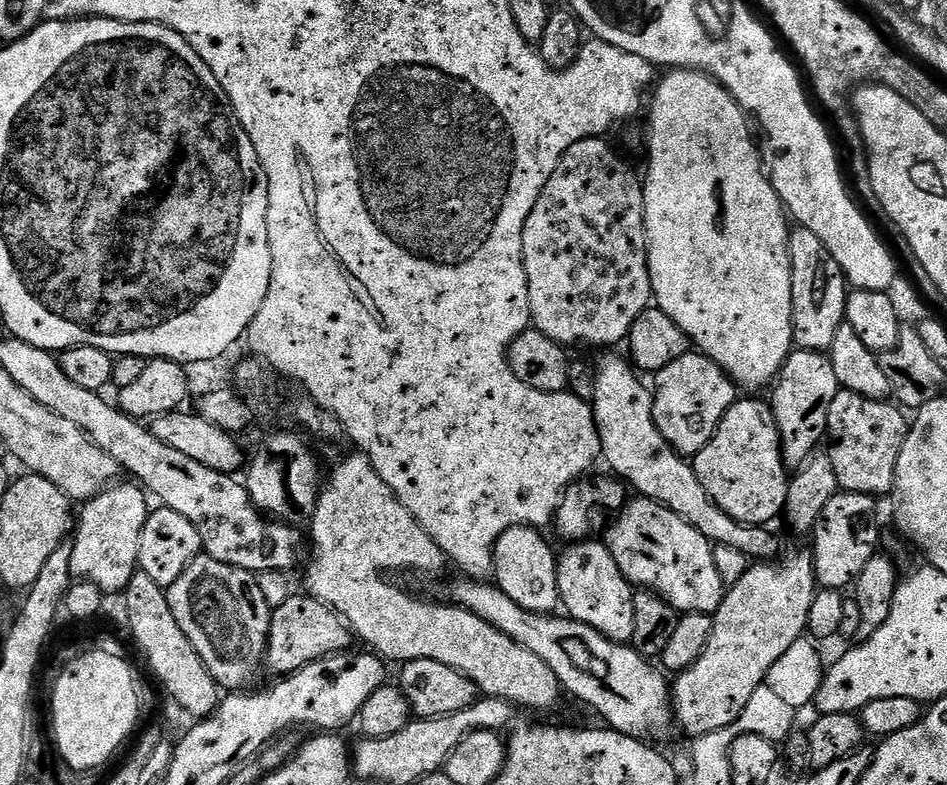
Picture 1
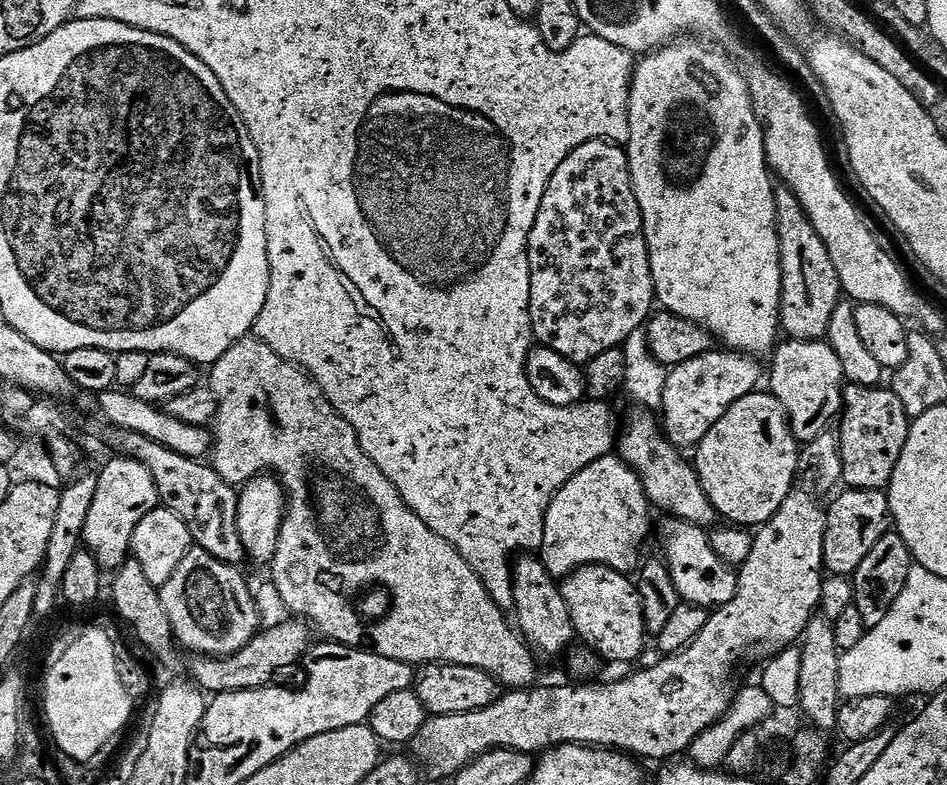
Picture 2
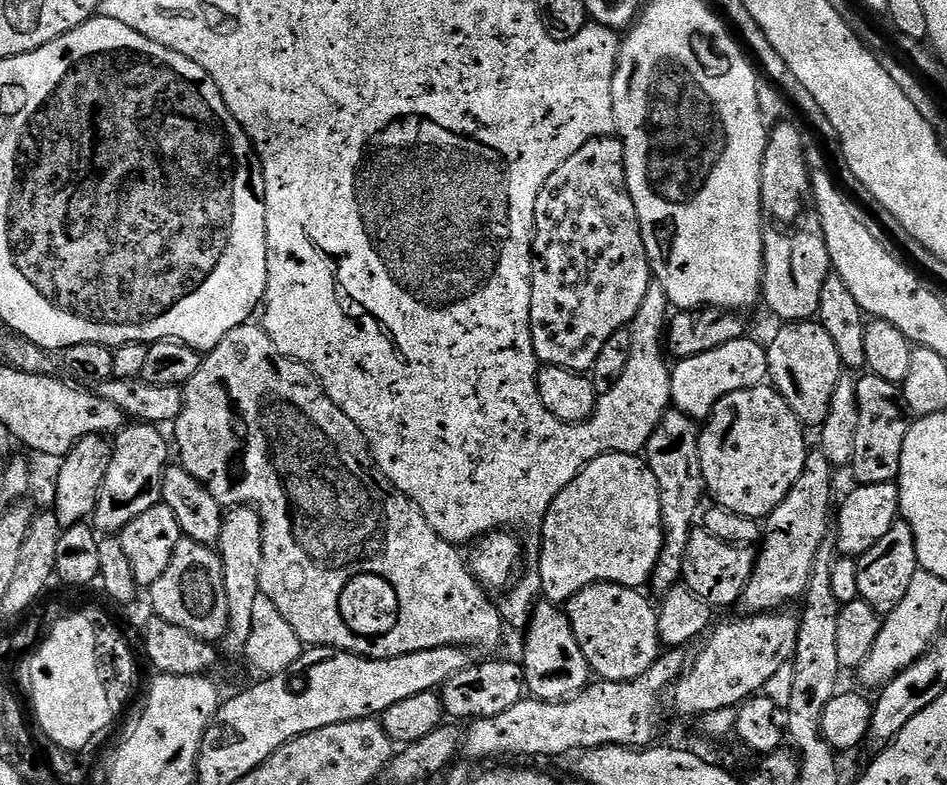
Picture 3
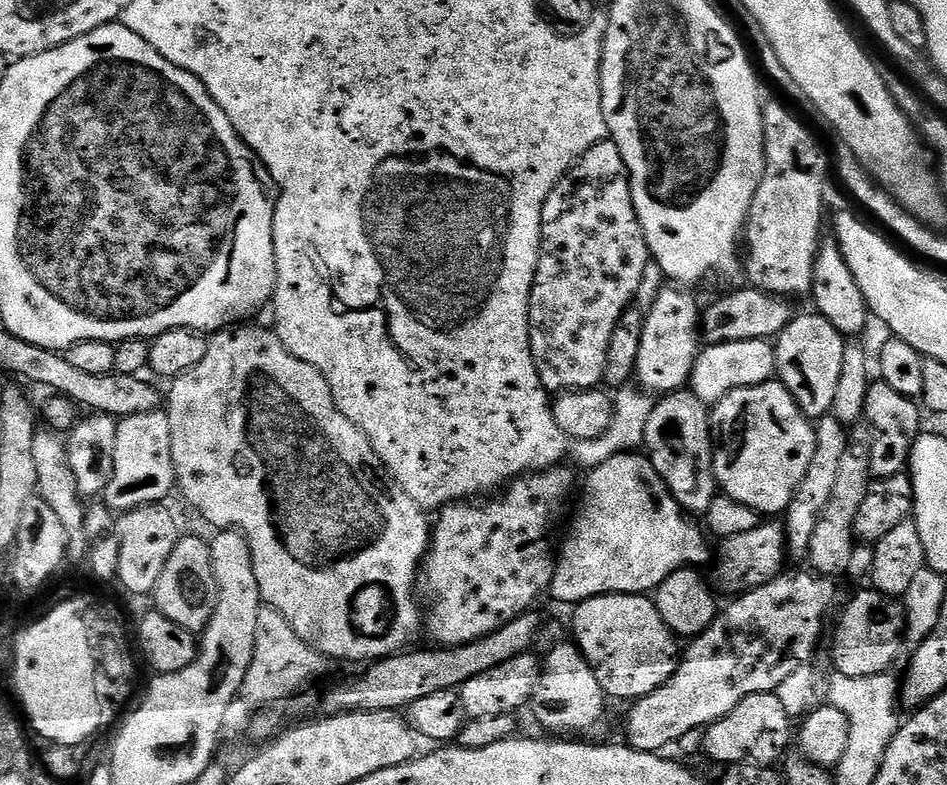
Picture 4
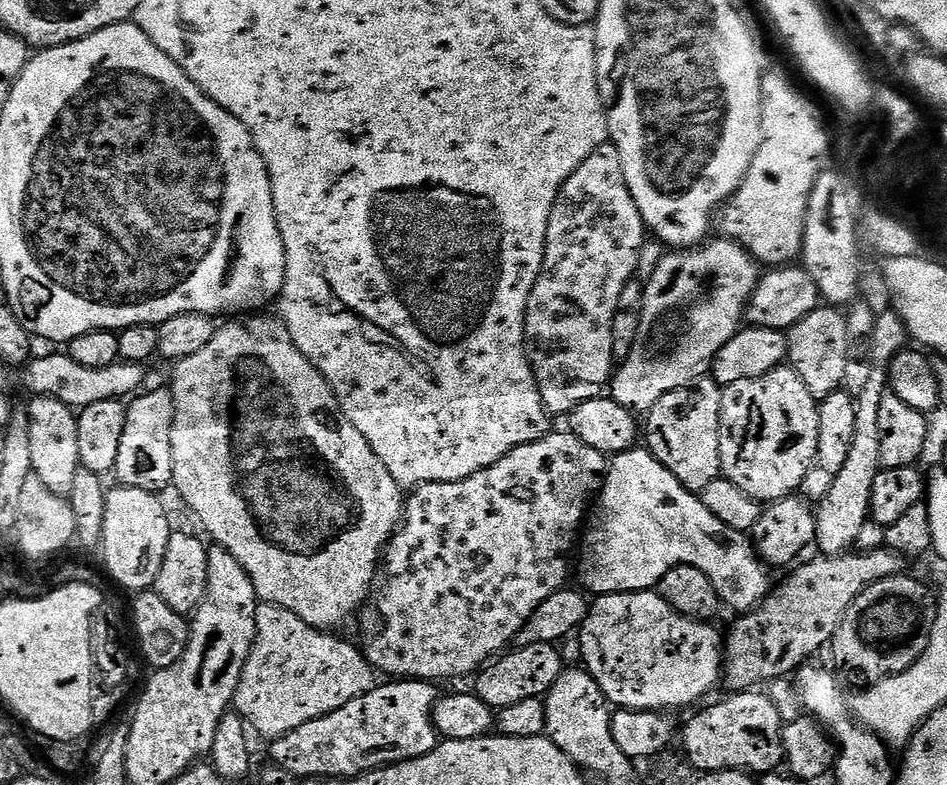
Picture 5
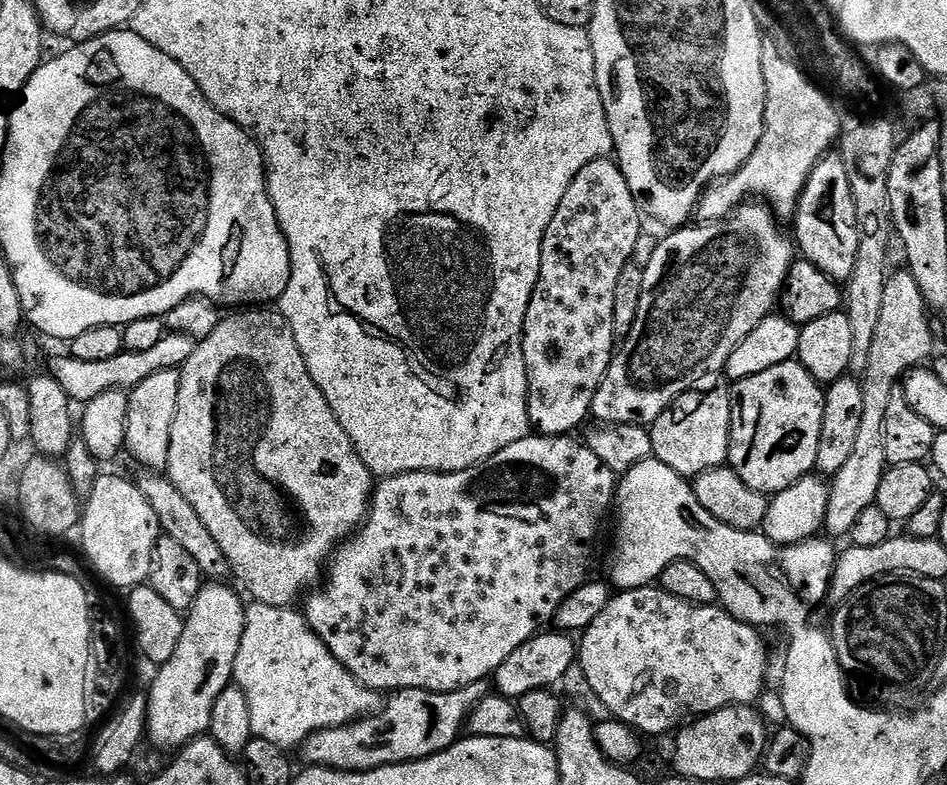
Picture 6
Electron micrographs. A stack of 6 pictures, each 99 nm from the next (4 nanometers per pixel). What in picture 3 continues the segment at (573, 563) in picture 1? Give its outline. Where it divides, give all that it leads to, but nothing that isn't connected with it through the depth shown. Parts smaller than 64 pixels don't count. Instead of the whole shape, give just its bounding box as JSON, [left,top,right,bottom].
[568,584,662,680]

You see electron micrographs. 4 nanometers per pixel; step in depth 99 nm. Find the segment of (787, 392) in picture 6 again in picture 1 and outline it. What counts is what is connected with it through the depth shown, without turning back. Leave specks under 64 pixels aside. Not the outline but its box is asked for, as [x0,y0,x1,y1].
[691,399,790,526]

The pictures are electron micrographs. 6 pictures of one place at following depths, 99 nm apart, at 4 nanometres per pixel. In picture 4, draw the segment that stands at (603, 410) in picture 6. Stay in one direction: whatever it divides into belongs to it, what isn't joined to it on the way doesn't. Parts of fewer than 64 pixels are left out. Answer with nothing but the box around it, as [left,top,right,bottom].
[635,286,702,393]

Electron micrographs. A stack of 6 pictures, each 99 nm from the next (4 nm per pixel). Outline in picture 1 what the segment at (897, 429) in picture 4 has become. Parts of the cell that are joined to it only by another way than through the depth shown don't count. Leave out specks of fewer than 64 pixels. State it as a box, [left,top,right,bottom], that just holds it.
[826,391,910,497]

